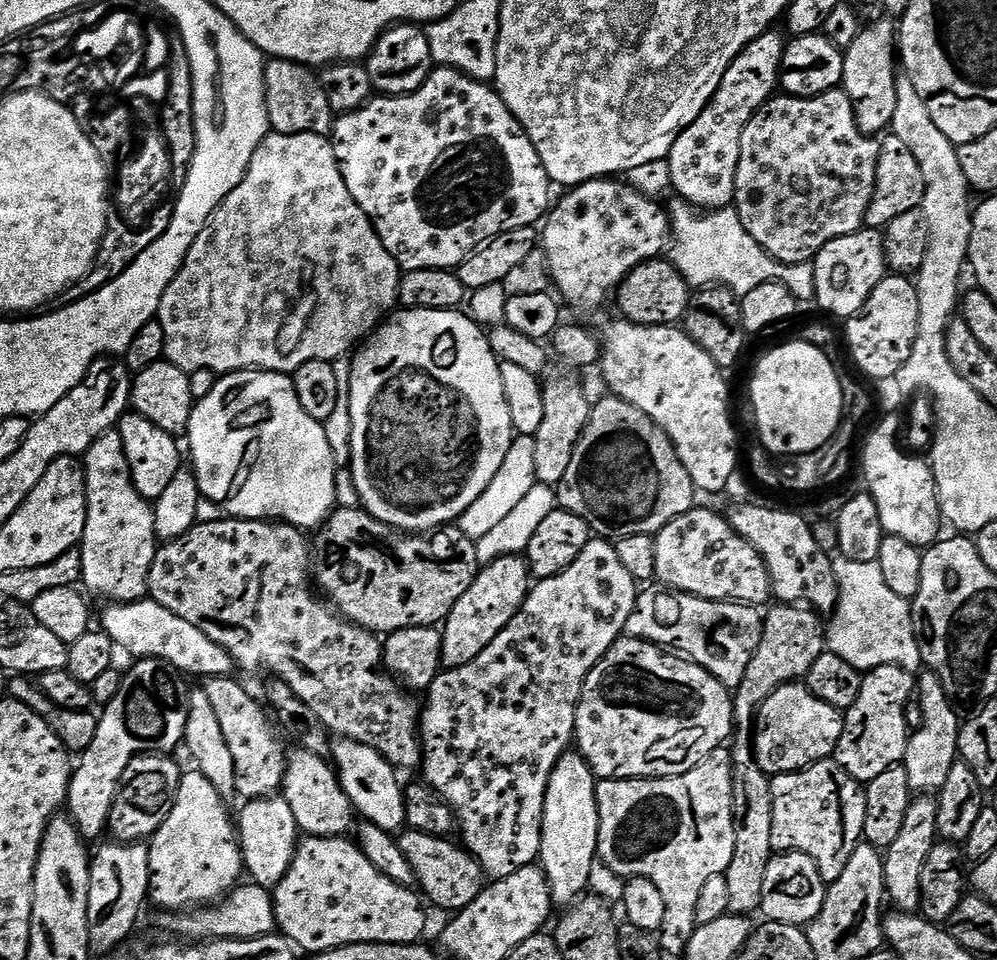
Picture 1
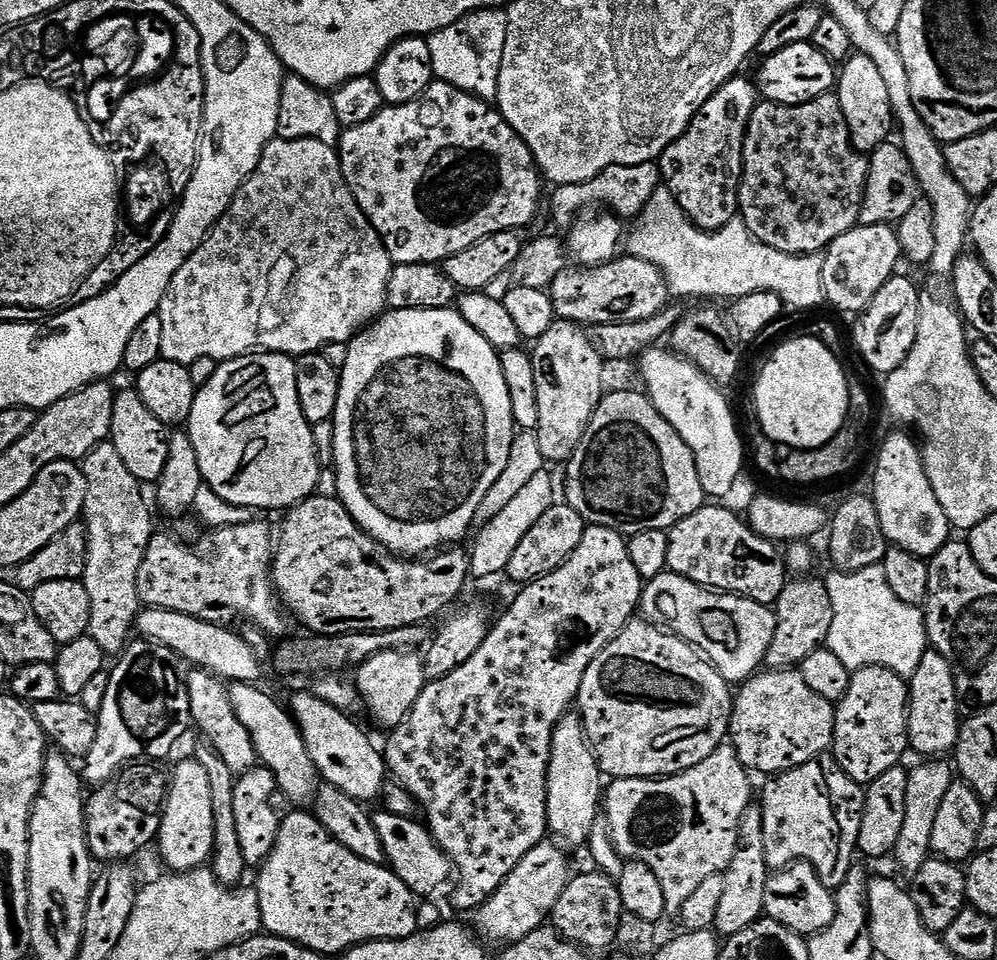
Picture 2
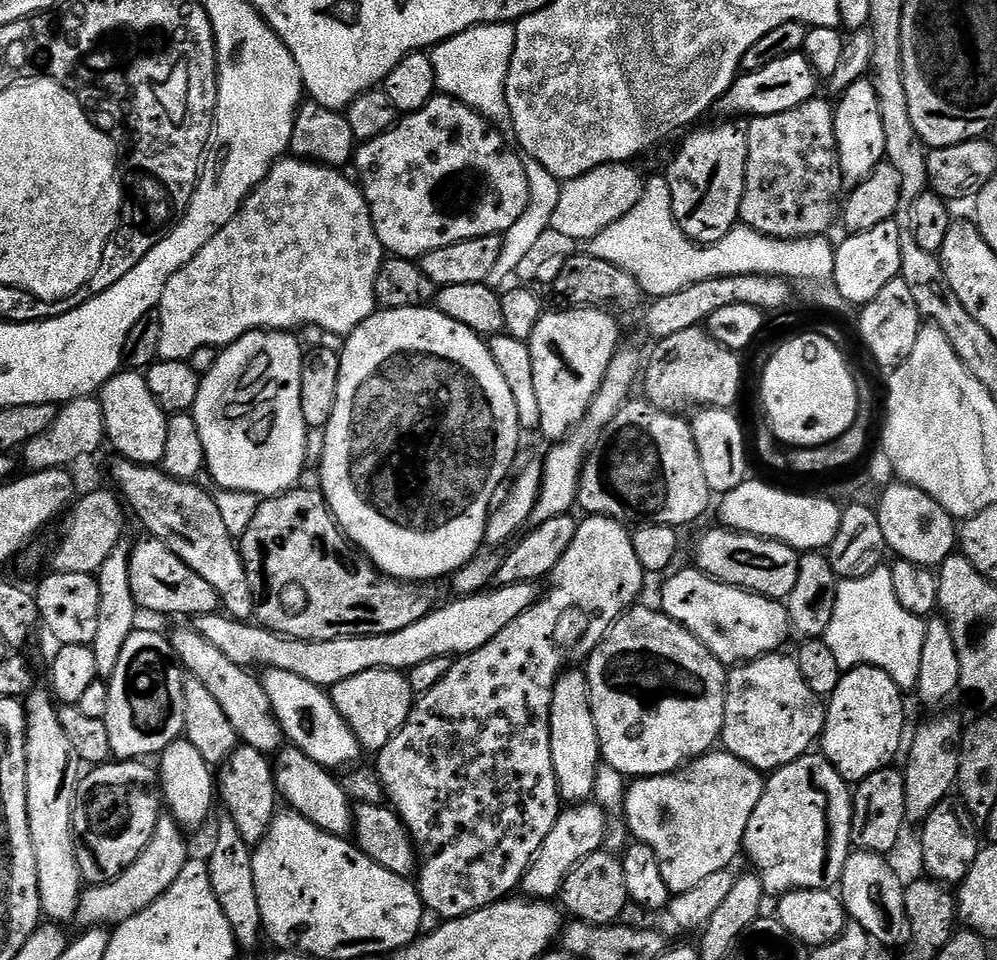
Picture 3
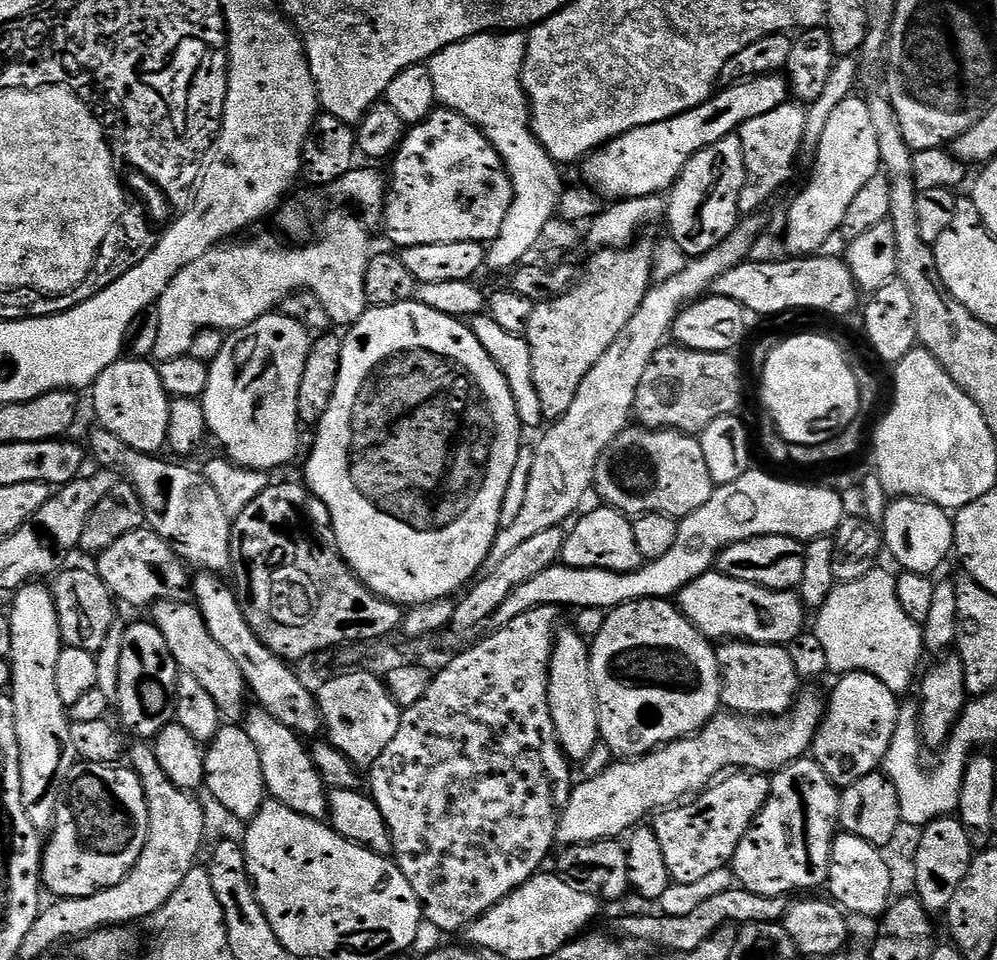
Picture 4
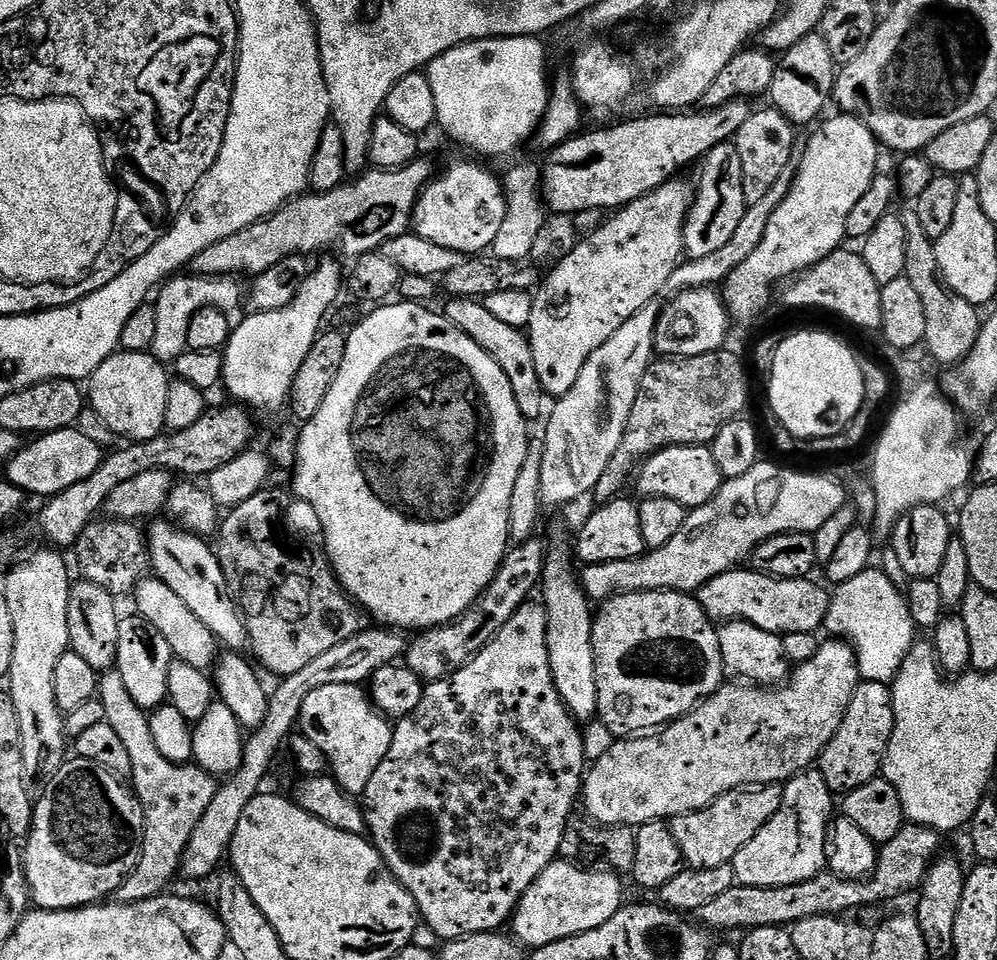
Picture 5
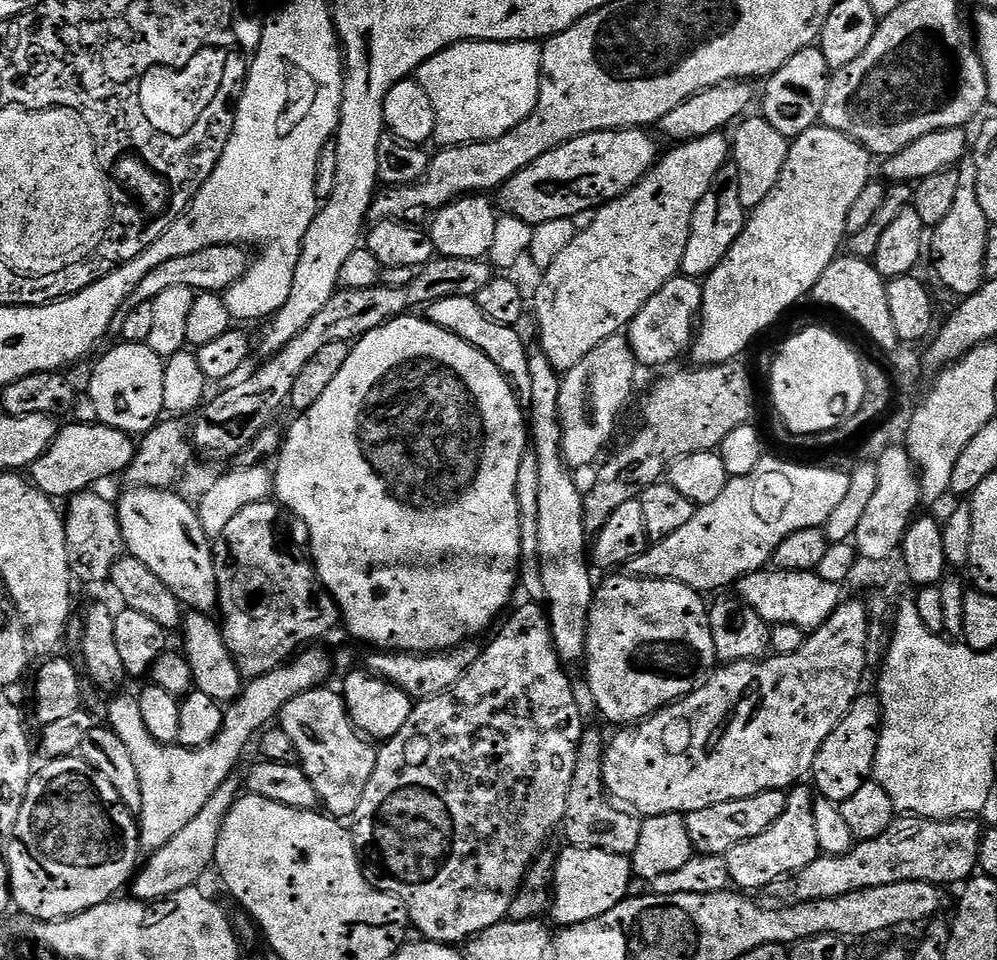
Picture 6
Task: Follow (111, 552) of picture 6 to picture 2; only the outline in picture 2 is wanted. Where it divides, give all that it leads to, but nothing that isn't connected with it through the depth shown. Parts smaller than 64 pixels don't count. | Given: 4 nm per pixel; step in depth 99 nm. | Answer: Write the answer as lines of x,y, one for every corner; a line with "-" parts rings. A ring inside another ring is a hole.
253,518
245,525
217,528
211,535
213,535
212,548
199,552
191,543
175,535
167,536
166,533
157,531
146,550
146,558
142,558
142,566
138,570
138,594
141,601
149,608
165,608
174,610
178,614
190,614
202,622
211,624
232,626
241,616
242,619
248,620
244,622
261,628
269,638
287,637
289,617
286,615
284,605
280,603
275,586
272,585
273,529
271,532
260,518

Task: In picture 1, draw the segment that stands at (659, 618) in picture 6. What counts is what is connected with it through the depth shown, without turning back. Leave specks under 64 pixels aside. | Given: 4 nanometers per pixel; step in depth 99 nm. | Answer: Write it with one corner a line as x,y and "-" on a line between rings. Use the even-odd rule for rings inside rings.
623,635
606,650
604,657
596,663
590,670
590,674
584,680
584,685
580,691
580,700
576,704
576,734
574,737
575,747
578,749
584,761
590,766
590,770
595,774
597,781
601,780
659,780
662,776
681,776
686,774
706,754
710,754
714,749
727,745
734,732
734,721
732,718
732,697
733,693
714,674
710,674
702,666
698,666
694,661
677,654
672,650
665,650
661,645
652,644
648,640
640,640
637,636

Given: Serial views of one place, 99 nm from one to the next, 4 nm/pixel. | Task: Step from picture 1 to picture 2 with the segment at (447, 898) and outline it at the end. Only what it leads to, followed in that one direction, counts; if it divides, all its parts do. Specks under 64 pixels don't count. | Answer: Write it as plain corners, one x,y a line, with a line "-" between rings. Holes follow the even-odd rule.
383,810
371,813
374,830
378,830
378,838
382,841
382,850
387,867
395,872
396,877
411,890
413,896
423,898
432,896
444,883
451,881
454,869
438,842
430,834
427,824
416,818
401,818
399,814
390,814

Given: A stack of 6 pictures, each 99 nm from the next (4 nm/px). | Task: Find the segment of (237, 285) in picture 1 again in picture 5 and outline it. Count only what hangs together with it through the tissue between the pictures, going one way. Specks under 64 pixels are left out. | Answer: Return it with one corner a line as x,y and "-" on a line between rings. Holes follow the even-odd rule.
177,274
171,277
159,289
154,300
157,318
154,342
150,349
152,355
161,362
171,362
188,351
186,334
190,331
190,318
194,318
194,314
198,314
198,310
203,308
231,309
231,304
236,300
236,284
237,281
230,276

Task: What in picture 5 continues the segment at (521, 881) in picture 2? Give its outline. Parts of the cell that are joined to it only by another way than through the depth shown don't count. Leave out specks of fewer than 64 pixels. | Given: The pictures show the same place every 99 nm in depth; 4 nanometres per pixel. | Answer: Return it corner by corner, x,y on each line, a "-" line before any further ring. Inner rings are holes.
828,638
821,643
819,650
810,658
810,662
802,662
791,669
790,675
783,684
779,686
764,687
753,686
747,682
728,682
714,693
708,696
692,712
687,712
680,720
673,720
670,724
665,724
663,728
653,731
651,734
640,734
635,738
620,738
602,754
602,758
591,761
586,775
582,781
582,808
595,823
609,826
639,826
648,824
651,820
661,822
671,821
674,816
684,816
687,812
697,812
706,806
710,806
714,801
735,788
746,788
749,784
779,784
792,779
802,771
811,769
819,761
824,748
834,738
838,726
842,726
842,718
846,718
846,710
850,706
850,698
854,698
854,690
861,684
860,671
856,655
850,645
843,640

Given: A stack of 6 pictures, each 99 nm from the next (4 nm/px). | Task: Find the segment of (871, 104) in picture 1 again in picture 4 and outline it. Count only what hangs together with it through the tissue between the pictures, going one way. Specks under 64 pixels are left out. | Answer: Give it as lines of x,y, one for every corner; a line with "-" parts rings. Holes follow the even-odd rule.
850,95
834,109
833,116
826,122
822,142
814,153
816,165
812,168
808,188
802,189
788,208
788,225
782,240
793,257
819,253
823,249
820,247
839,233
842,218
846,218
846,206
854,202
854,197
870,178
881,175
878,134
874,131
867,99
858,97

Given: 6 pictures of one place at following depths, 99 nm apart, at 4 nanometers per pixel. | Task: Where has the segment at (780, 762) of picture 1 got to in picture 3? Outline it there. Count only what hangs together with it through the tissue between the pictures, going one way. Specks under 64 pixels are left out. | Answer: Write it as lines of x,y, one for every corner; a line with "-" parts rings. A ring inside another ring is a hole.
769,654
759,656
756,660
745,660
727,673
724,682
724,725
719,743
723,751
746,762
751,768
757,768
761,774
774,773
782,766
809,755
824,733
825,701
818,698
810,686
806,686
806,678
802,678
802,670
798,670
796,659
791,655
780,655
784,654

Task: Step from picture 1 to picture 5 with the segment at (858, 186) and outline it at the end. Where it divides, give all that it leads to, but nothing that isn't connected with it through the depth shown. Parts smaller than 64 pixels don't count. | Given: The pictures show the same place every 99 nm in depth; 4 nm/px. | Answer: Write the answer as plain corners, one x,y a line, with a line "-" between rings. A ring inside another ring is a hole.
765,106
757,107
746,118
742,130
738,130
734,137
734,143
738,150
738,158
742,158
742,178
744,179
744,202
745,205
759,202
778,182
778,174
786,170
786,166
793,163
798,137
797,129
780,113
777,108

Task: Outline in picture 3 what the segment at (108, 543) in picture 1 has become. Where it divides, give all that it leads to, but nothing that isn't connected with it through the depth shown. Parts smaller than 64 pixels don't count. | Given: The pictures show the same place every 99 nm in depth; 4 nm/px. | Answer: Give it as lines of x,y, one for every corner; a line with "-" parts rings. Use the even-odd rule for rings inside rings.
127,543
114,546
114,550
106,562
102,562
100,571
95,573
98,582
98,634
90,647
94,650
94,662
98,666
97,677
107,680
114,674
114,666
118,666
118,658
122,655
122,646
126,646
126,638
137,631
136,599
130,590
130,548

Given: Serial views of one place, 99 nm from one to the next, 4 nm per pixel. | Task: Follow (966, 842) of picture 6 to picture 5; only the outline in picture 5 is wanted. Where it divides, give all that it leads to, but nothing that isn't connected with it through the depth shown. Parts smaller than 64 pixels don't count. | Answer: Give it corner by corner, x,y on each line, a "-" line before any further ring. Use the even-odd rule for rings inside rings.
911,822
905,823
902,830
898,830
898,834
894,834
894,838
890,838
890,842
879,845
876,854
876,869
872,871
871,876
863,880
848,880
845,876
836,876
833,872
827,870
819,872
814,878
809,880
803,880
802,882
794,882
794,886
746,886
745,884
736,884
730,890
726,890
722,894
718,894
718,898
714,898
711,902
706,902
706,906
702,906
696,913
694,913
695,919
699,921
703,927
711,930
713,933
719,934
719,932
732,932
735,928
744,928
743,930
751,930
753,928
783,928
785,926
791,926
802,922
806,918
814,918
815,916
840,916
845,914
844,912
852,912
855,908
864,908
867,904
880,904
883,900
892,900
895,896
900,896
903,892
919,889
920,885
924,882
924,876
927,874
929,868
932,866
933,860
937,859
941,855
942,849
940,849
940,840
942,840
941,833
937,832
935,828
927,828
921,824
913,824

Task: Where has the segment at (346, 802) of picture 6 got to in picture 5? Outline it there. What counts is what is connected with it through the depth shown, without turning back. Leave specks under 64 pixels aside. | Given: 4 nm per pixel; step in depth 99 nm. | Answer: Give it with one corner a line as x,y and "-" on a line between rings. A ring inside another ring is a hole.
358,684
321,686
319,690
310,690
306,702
302,702
300,707
299,735
310,738
310,742
314,742
314,746
322,750
322,754
328,760
330,775
336,779
340,789
353,798
363,797
366,786
370,786
370,778
374,778
374,770
378,770
386,754
390,754
393,731
393,721
372,705
371,696

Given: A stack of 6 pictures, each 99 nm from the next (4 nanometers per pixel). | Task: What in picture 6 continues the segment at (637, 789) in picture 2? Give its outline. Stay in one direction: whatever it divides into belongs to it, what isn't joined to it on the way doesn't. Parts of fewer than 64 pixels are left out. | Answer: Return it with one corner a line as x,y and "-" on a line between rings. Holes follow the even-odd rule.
787,791
763,792
750,798
738,798
730,802
718,802
718,806
706,806
706,810
694,810
687,813
688,829
692,845
697,853
706,856
727,857
734,846
746,842
750,838
758,838
758,834
766,834
788,810

